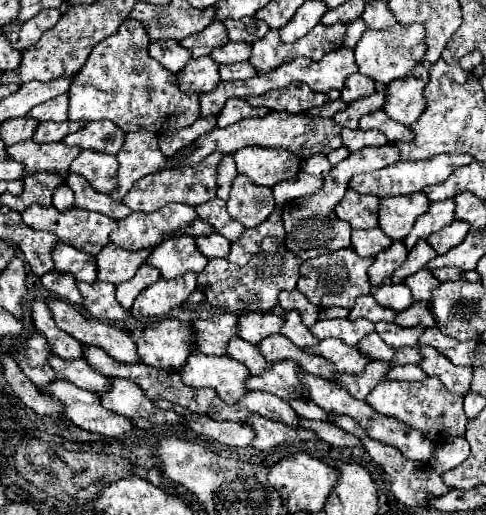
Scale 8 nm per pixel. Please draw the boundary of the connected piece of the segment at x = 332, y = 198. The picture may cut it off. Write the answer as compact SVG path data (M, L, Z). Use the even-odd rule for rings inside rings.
M383 145L383 147L365 147L357 153L351 153L347 159L343 159L339 165L335 165L329 175L323 179L321 189L317 189L311 195L293 199L289 203L283 205L283 223L287 229L287 237L285 237L285 245L287 249L301 261L313 259L317 255L323 253L331 253L343 247L349 247L351 241L351 227L349 223L337 219L335 215L335 205L343 199L345 191L347 191L347 183L355 173L371 173L377 171L381 167L387 167L391 163L399 161L399 151L393 145Z

